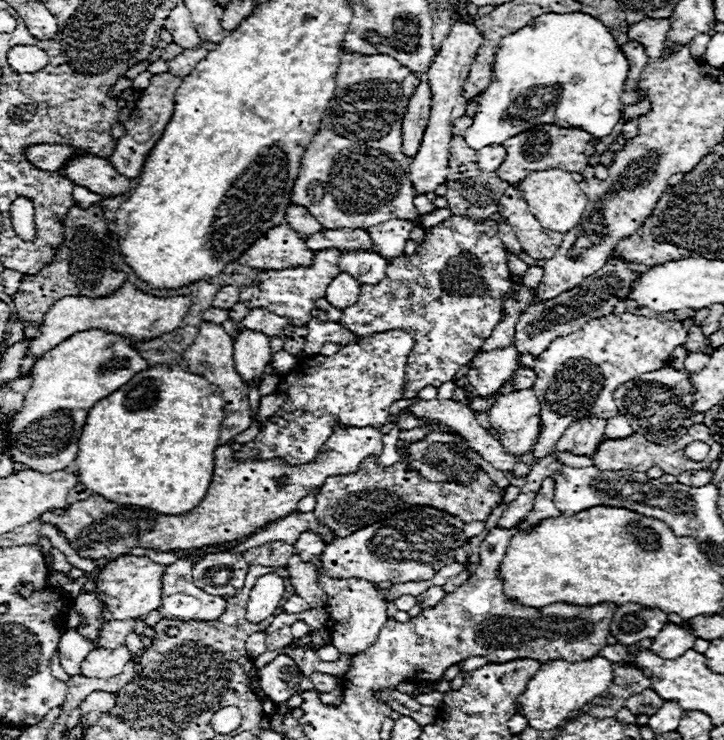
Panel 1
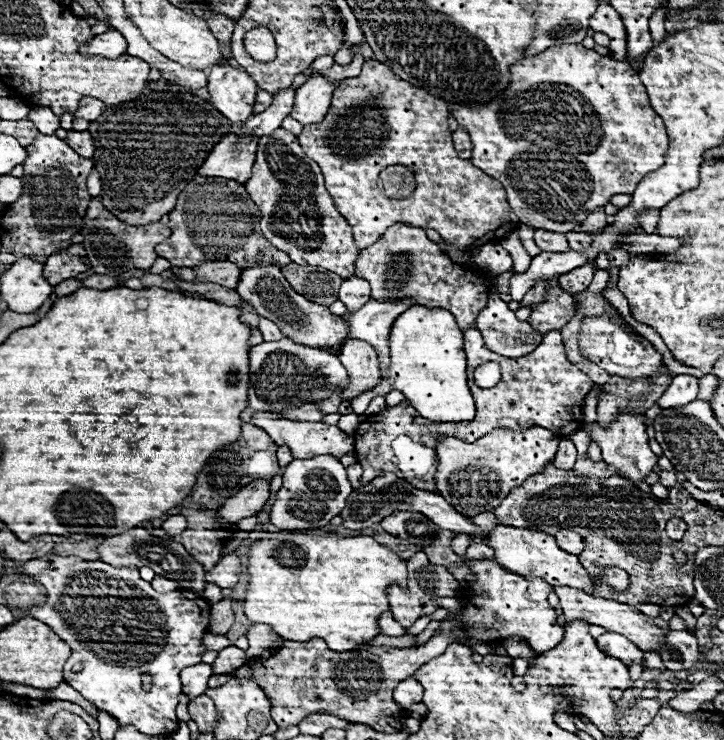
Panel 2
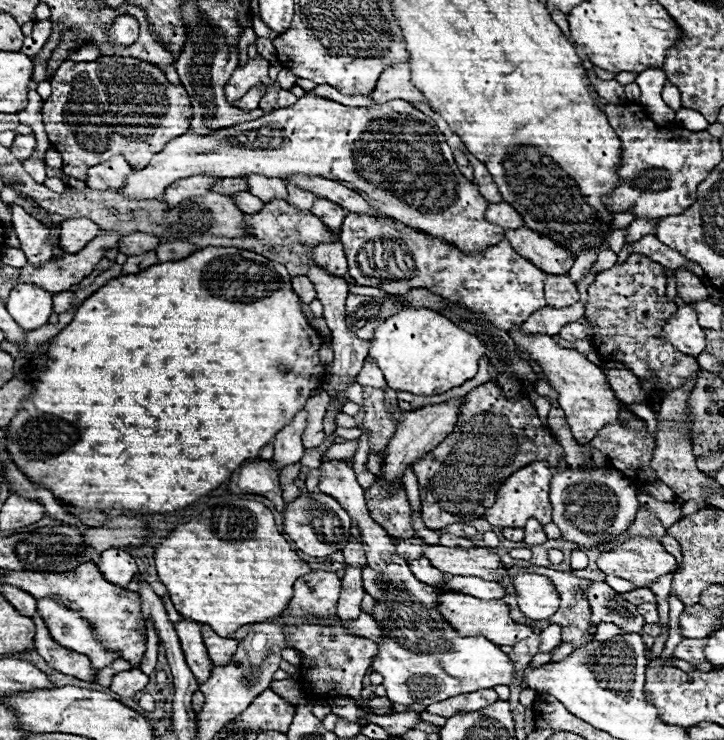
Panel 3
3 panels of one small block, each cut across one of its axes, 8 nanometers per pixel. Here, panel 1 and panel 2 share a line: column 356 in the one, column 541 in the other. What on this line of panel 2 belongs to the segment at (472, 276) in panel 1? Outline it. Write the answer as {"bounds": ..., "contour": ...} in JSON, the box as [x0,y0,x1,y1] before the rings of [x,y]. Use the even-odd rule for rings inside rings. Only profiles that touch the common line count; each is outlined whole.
{"bounds":[528,278,576,334],"contour":[[[550,278],[548,282],[550,282],[550,298],[546,298],[546,302],[540,302],[538,306],[530,306],[532,314],[530,314],[528,322],[532,324],[532,328],[538,334],[548,334],[550,330],[560,330],[576,316],[572,296],[566,294],[558,286],[556,278]]]}

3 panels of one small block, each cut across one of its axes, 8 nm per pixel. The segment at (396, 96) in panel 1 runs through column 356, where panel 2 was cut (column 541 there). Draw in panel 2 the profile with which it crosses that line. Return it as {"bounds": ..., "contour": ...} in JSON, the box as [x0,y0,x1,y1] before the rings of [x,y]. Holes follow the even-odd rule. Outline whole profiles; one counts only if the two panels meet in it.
{"bounds":[450,44,668,234],"contour":[[[582,44],[552,46],[552,48],[544,50],[538,56],[522,58],[520,62],[510,66],[510,86],[502,94],[498,94],[498,98],[492,98],[490,102],[484,102],[484,104],[450,104],[450,114],[456,118],[458,128],[466,130],[470,134],[470,138],[472,138],[472,144],[474,144],[472,164],[478,166],[480,170],[484,170],[488,176],[492,176],[492,178],[502,182],[502,186],[506,188],[506,194],[508,194],[508,204],[514,210],[514,214],[520,218],[520,222],[528,224],[528,226],[534,226],[534,228],[542,228],[542,230],[550,230],[550,232],[560,232],[560,234],[566,234],[566,232],[570,232],[574,228],[578,228],[584,222],[584,218],[590,214],[590,210],[596,210],[596,208],[608,204],[614,194],[632,194],[634,188],[638,186],[638,182],[646,174],[650,174],[658,166],[662,166],[664,154],[668,150],[668,136],[666,136],[664,122],[650,108],[646,90],[644,90],[638,74],[630,68],[630,64],[614,60],[610,56],[600,56],[596,50],[588,50]],[[574,156],[582,164],[550,164],[554,160],[574,162]]]}

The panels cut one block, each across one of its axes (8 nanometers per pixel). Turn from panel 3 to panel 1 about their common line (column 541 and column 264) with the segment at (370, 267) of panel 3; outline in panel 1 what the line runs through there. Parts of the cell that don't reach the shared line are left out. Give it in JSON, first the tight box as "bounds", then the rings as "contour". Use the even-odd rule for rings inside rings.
{"bounds":[240,250,346,326],"contour":[[[318,250],[314,252],[314,262],[310,266],[296,266],[286,270],[258,270],[258,286],[240,286],[240,302],[254,308],[266,308],[278,316],[288,318],[292,326],[306,326],[312,320],[314,302],[326,296],[326,288],[332,282],[334,274],[338,274],[338,258],[346,254],[346,250]]]}

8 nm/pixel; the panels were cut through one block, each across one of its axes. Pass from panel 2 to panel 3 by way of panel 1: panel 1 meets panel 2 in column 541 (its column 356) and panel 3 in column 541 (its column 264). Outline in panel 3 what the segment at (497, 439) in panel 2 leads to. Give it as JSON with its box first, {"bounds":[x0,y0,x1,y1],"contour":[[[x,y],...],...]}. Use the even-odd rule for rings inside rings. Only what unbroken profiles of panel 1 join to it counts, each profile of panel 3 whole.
{"bounds":[484,462,552,528],"contour":[[[532,462],[530,466],[516,470],[502,482],[502,488],[496,492],[496,502],[490,506],[484,514],[484,518],[500,528],[524,528],[528,518],[536,518],[540,524],[552,522],[552,506],[548,500],[550,494],[550,478],[552,478],[552,468],[548,462]]]}

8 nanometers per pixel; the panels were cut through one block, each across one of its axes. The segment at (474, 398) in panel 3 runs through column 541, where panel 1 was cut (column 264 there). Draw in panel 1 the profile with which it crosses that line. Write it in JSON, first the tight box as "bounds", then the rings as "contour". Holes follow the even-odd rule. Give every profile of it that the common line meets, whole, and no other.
{"bounds":[234,332,412,464],"contour":[[[382,332],[374,336],[360,338],[358,344],[340,346],[340,350],[334,356],[322,356],[312,354],[304,356],[296,362],[296,366],[280,376],[278,390],[286,392],[286,400],[280,406],[278,412],[274,412],[266,422],[262,422],[260,434],[248,442],[242,444],[238,452],[234,452],[236,460],[270,460],[270,458],[284,458],[290,464],[308,464],[316,458],[316,454],[322,450],[324,442],[330,438],[332,428],[336,422],[344,426],[358,426],[358,428],[382,428],[390,418],[390,406],[396,400],[402,400],[404,384],[406,384],[406,356],[412,350],[412,338],[406,332]]]}

